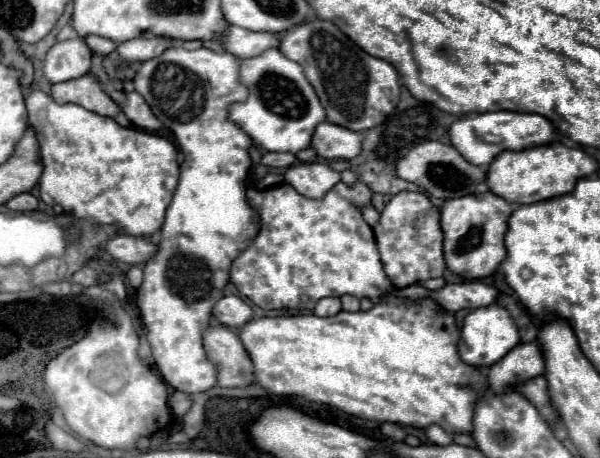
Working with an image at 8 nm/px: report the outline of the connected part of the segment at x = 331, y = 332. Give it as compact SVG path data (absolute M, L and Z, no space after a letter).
M389 295L369 311L341 311L333 317L261 317L241 327L239 339L255 365L257 385L265 387L271 395L299 395L379 423L389 421L417 429L427 429L431 423L437 423L451 435L471 433L473 403L481 391L487 391L485 375L463 363L457 355L459 329L455 317L441 313L431 299L413 303Z

